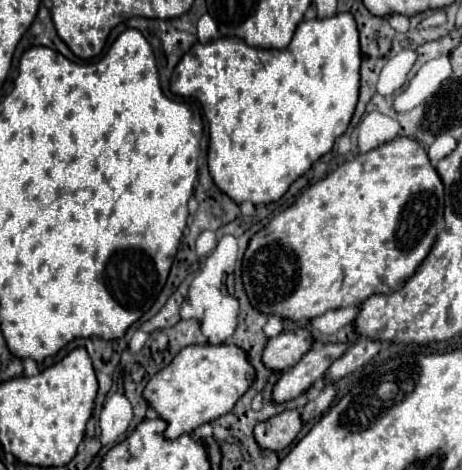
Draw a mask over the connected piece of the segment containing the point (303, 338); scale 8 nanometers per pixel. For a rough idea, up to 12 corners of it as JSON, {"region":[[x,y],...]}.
{"region":[[309,329],[269,339],[263,363],[287,371],[311,349]]}

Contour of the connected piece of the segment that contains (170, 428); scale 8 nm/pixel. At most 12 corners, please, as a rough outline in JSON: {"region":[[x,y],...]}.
{"region":[[189,345],[143,395],[167,439],[227,415],[255,381],[237,345]]}

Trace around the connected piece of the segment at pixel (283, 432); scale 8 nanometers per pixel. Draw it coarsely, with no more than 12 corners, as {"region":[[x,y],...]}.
{"region":[[297,409],[257,423],[263,449],[281,451],[303,427]]}

